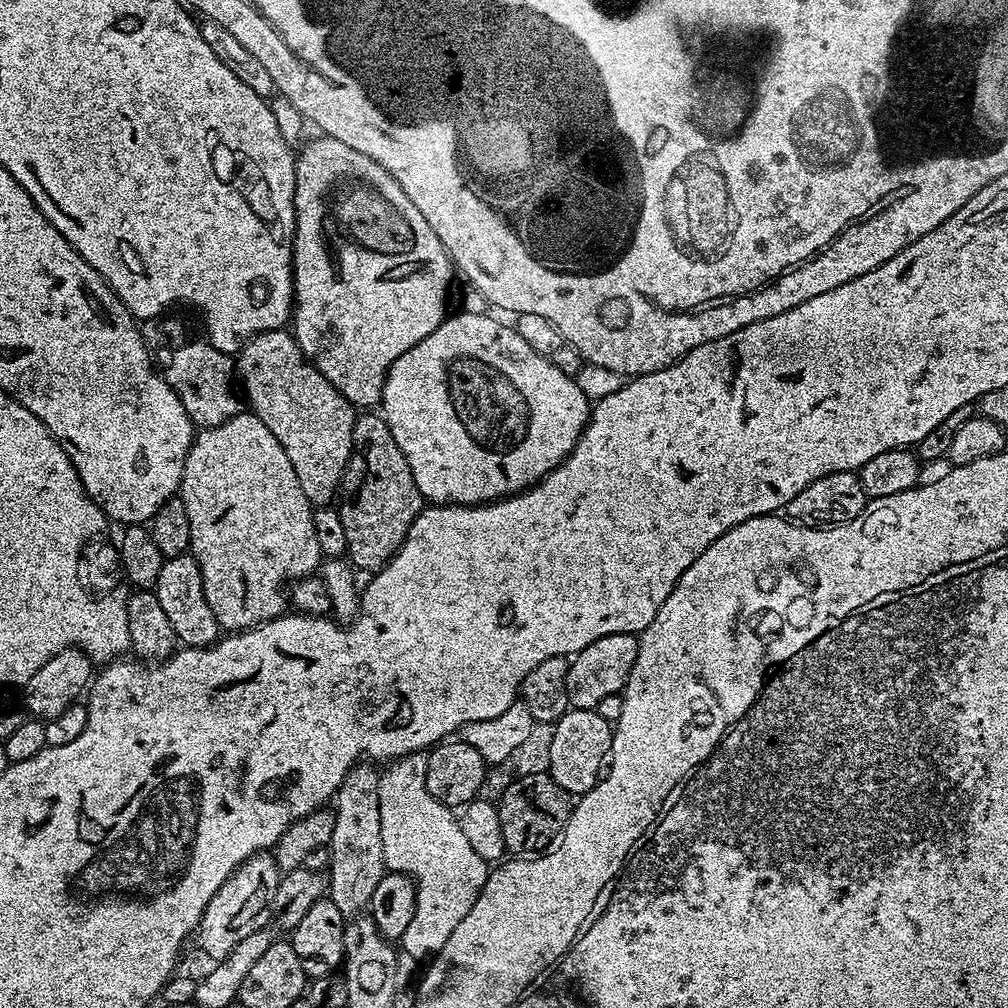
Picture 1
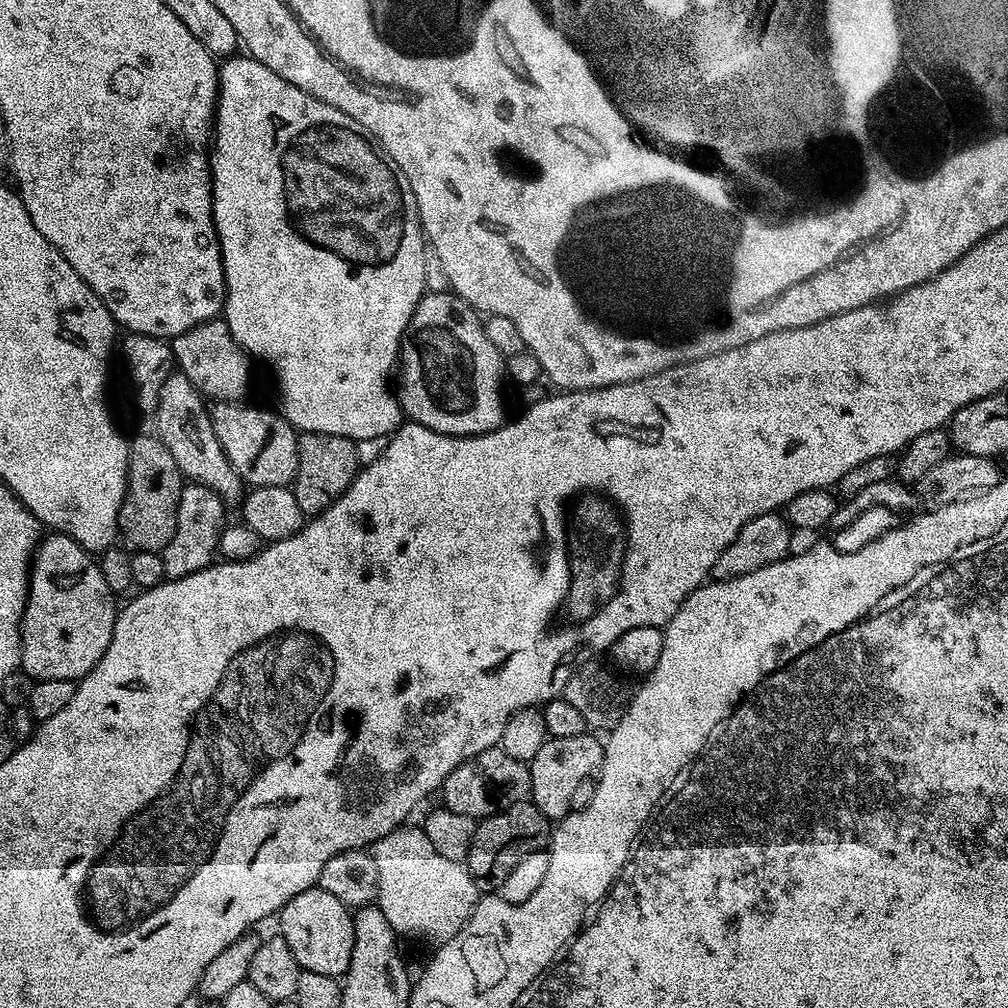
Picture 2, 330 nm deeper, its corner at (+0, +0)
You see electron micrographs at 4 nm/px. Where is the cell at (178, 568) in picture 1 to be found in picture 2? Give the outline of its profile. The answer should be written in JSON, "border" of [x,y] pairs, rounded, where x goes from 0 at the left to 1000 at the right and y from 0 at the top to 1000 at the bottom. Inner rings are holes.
{"border":[[[184,479],[177,494],[175,525],[173,534],[163,544],[163,570],[166,574],[176,575],[185,569],[198,567],[215,555],[218,542],[218,525],[224,519],[222,513],[223,497],[210,484],[199,480]]]}

